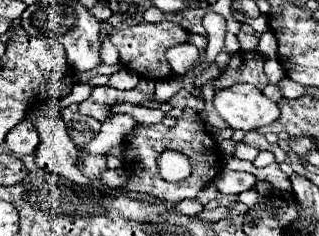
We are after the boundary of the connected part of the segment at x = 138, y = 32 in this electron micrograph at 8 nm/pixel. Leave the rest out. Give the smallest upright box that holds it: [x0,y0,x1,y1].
[109,21,189,79]

